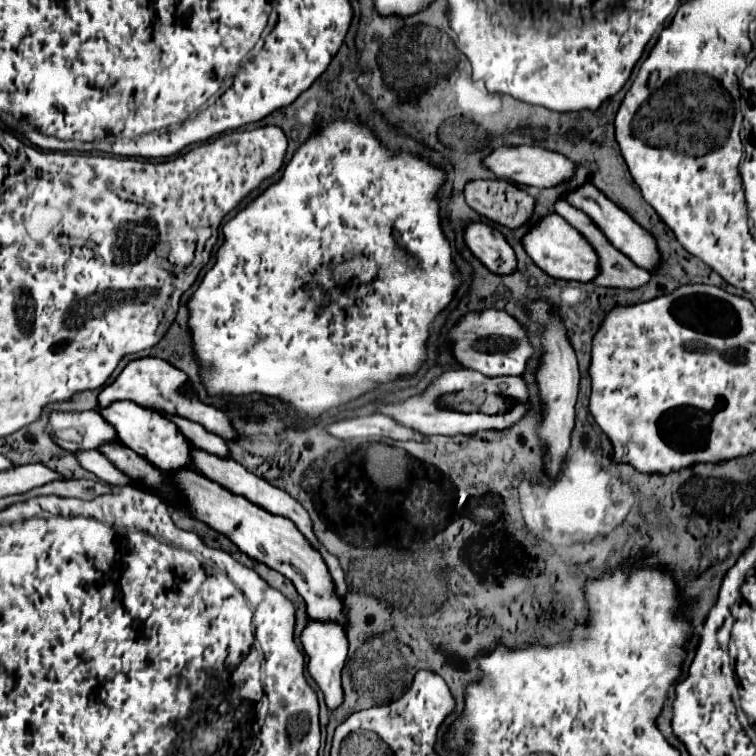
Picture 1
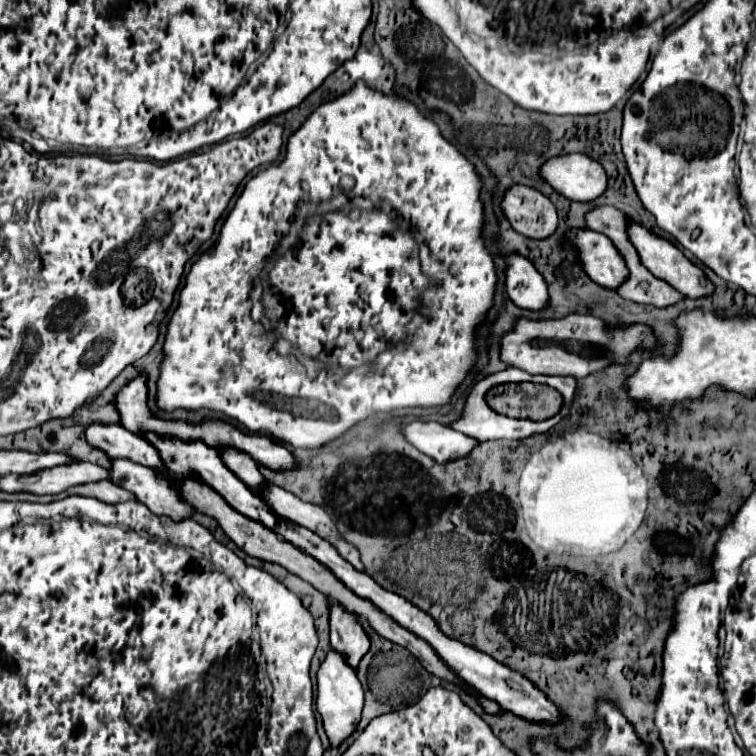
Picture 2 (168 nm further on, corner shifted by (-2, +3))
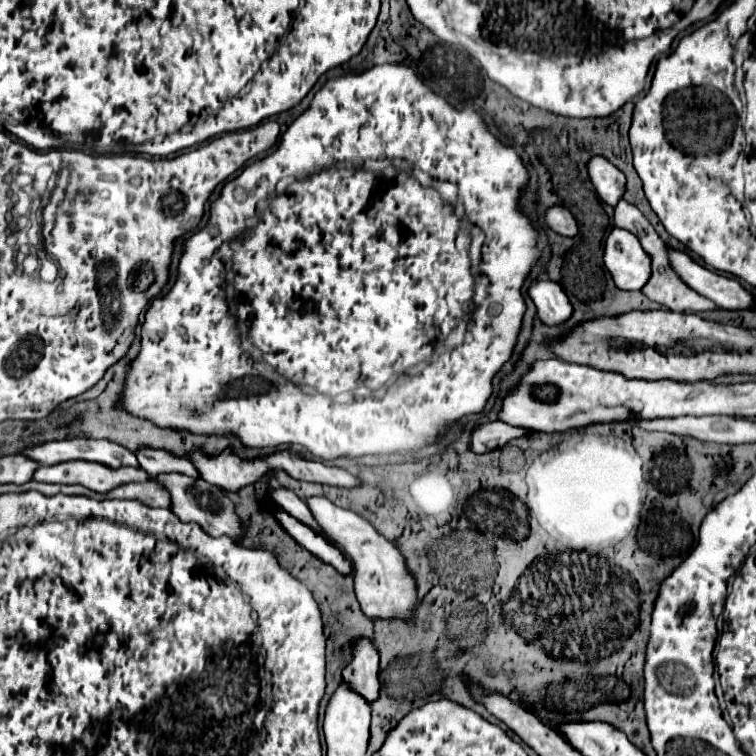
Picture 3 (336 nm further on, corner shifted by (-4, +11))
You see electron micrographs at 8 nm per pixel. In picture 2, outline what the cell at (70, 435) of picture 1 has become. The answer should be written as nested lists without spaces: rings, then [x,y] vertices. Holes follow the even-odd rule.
[[[93,423],[87,427],[87,441],[93,447],[99,447],[109,453],[109,457],[121,457],[145,465],[149,469],[165,471],[165,463],[161,461],[157,449],[153,449],[153,445],[143,441],[141,437],[135,437],[121,425]]]

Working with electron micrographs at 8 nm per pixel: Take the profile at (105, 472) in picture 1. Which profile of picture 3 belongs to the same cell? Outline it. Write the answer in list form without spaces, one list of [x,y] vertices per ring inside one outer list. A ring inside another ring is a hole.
[[[163,473],[159,477],[149,477],[149,481],[159,483],[163,489],[167,489],[167,493],[171,495],[171,511],[181,519],[181,521],[191,521],[191,523],[199,523],[203,529],[207,529],[207,533],[211,533],[213,537],[221,537],[227,535],[233,541],[239,541],[239,537],[243,535],[243,525],[239,521],[239,517],[233,511],[233,503],[229,501],[229,497],[225,495],[225,491],[221,491],[219,487],[207,485],[207,481],[203,479],[191,479],[187,475],[181,473]]]

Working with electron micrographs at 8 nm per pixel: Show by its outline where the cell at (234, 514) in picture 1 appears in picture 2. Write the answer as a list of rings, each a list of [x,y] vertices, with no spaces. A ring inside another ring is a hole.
[[[331,605],[331,649],[341,653],[349,667],[357,669],[361,657],[369,651],[369,637],[359,625],[357,617],[345,611],[341,605]]]

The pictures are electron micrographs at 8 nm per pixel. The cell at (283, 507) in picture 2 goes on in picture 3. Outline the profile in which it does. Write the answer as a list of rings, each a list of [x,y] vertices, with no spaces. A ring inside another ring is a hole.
[[[309,497],[307,501],[313,519],[319,523],[323,533],[331,537],[339,549],[353,561],[355,565],[355,593],[359,605],[367,617],[401,617],[409,619],[415,609],[415,583],[403,565],[403,557],[399,549],[381,537],[371,523],[359,519],[357,513],[349,509],[341,509],[333,505],[327,497]]]

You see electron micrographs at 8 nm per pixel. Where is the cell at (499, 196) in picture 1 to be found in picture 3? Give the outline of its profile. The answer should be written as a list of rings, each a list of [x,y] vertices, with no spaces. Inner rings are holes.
[[[551,205],[547,211],[545,211],[545,217],[543,217],[545,225],[549,229],[553,229],[555,233],[559,235],[577,235],[577,221],[575,217],[569,213],[569,209],[565,209],[563,205]]]

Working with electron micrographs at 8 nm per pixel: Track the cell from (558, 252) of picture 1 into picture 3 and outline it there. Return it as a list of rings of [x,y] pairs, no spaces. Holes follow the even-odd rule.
[[[611,229],[605,241],[603,261],[615,285],[625,291],[637,291],[647,283],[651,259],[643,253],[641,243],[625,229]]]

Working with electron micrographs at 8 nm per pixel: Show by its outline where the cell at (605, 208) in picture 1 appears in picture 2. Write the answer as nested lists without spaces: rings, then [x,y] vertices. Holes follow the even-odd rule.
[[[631,221],[629,225],[629,239],[631,243],[635,245],[635,249],[639,251],[639,257],[641,257],[641,263],[659,279],[667,281],[673,289],[677,289],[679,293],[683,293],[685,297],[691,297],[691,299],[701,299],[701,297],[707,297],[715,291],[715,285],[707,279],[707,275],[703,273],[701,267],[697,267],[695,263],[691,263],[673,243],[669,243],[667,239],[663,237],[657,237],[653,235],[651,231],[647,231],[645,227],[637,225]]]

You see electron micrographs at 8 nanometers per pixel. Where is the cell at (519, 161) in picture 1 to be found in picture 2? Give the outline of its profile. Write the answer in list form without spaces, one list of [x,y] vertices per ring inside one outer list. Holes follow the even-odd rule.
[[[583,153],[549,159],[541,175],[553,189],[573,201],[593,201],[607,189],[605,169]]]

